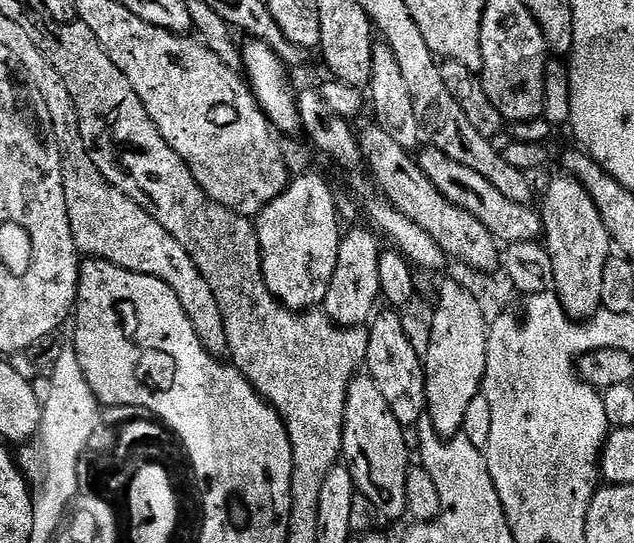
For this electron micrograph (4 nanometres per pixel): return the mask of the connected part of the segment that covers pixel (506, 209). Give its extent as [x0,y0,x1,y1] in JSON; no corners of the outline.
[416,148,543,243]

